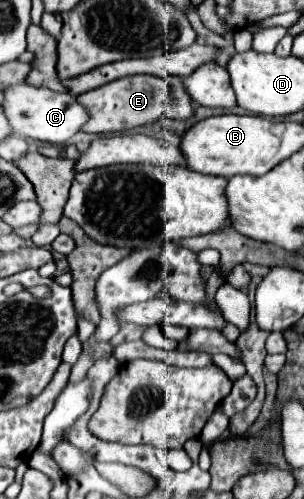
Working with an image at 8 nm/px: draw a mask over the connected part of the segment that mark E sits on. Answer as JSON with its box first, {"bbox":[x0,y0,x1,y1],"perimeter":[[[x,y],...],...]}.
{"bbox":[76,75,194,133],"perimeter":[[[132,75],[132,77],[106,83],[88,93],[82,93],[76,97],[76,101],[80,101],[80,105],[88,109],[88,121],[84,123],[84,131],[116,133],[116,131],[126,131],[126,129],[134,129],[134,127],[158,121],[160,117],[188,119],[192,117],[194,109],[192,109],[190,97],[186,95],[180,83],[182,83],[180,77],[170,77],[166,81],[162,77],[152,77],[152,75]]]}

